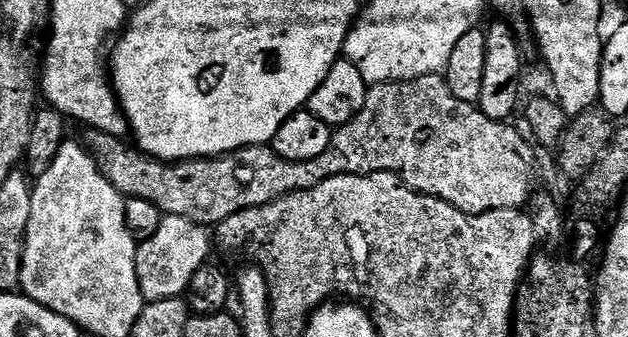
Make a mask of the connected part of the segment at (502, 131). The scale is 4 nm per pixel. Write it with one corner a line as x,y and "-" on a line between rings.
431,74
430,76
422,76
415,78
409,82
383,82
369,89
366,96
366,104
364,110
358,112
358,116
354,120
350,120
345,126
339,127
333,133
330,140
330,148
326,148
326,152
322,152
322,156
318,156
314,160
306,160
305,162
287,162
282,156
278,156
267,145
263,146
245,146
242,150
233,150
230,154
217,156
214,158
193,158
191,162
159,162
157,158
152,158
143,150
135,145
129,144
124,138
115,138
101,130
91,128
83,131
82,145
85,150
91,154
92,159
98,164
98,168
102,172
102,176
106,176
106,180
110,180
110,184
114,184
114,188
119,194
124,195
125,199
137,198
138,200
150,200
150,204
157,206
163,215
185,217
186,220
196,222
197,225
203,228
212,228
219,224
222,220
226,220
230,216
234,216
243,210
250,208
258,208
265,206
271,202
277,202
279,198
286,197
287,194
297,194
299,190
309,190
314,188
320,182
325,182
327,178
333,178
336,174
377,174
378,172
390,172
397,174
403,185
410,187
418,194
429,194
431,198
442,200
446,204
450,204
454,208
458,208
467,214
485,214
491,210
518,210
529,205
529,199
534,193
536,185
536,154
533,143
527,137
523,138
518,131
508,122
495,122
490,120
490,116
483,114
479,105
464,102
459,96
459,93
450,85
447,77

